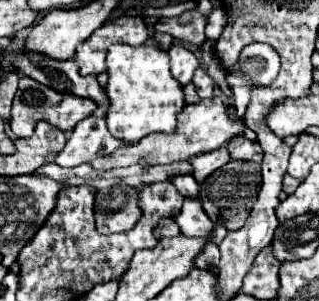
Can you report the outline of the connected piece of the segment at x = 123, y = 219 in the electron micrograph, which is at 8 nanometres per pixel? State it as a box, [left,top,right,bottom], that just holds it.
[94,185,142,233]

